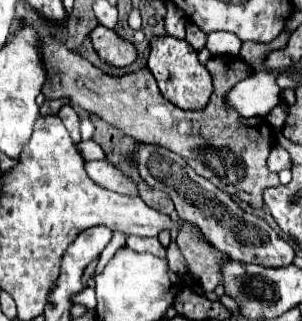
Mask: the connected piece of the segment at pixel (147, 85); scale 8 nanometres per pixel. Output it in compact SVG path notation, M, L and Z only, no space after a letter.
M26 16L24 20L20 20L22 26L30 26L36 30L36 34L40 36L40 56L42 56L42 64L46 66L46 82L42 86L42 92L46 98L68 98L72 106L80 106L92 114L98 114L100 118L104 118L106 122L114 124L116 128L122 128L126 132L130 132L130 136L134 136L138 142L142 144L158 144L162 148L168 148L170 152L176 152L180 158L186 160L188 166L192 166L198 174L202 174L206 180L210 180L212 184L216 184L220 190L228 192L230 196L238 196L242 202L254 206L254 208L262 208L262 190L268 188L268 186L278 186L278 174L270 172L268 166L266 166L266 158L268 158L268 152L272 148L272 130L262 124L262 118L246 118L242 120L240 116L234 116L230 112L224 112L224 106L222 106L222 94L226 92L226 88L232 88L236 82L252 76L252 68L238 56L212 56L210 62L216 62L222 60L222 72L218 76L212 76L214 80L214 94L208 102L208 108L204 108L202 112L182 112L178 110L172 102L164 100L160 90L156 88L156 80L152 76L150 70L138 70L138 72L132 72L132 74L126 74L126 76L120 76L120 78L114 78L114 76L106 76L102 70L98 70L96 66L92 66L88 60L80 58L78 54L70 52L64 44L60 44L50 28L42 28L40 24L42 20L40 18L34 18L34 16Z

